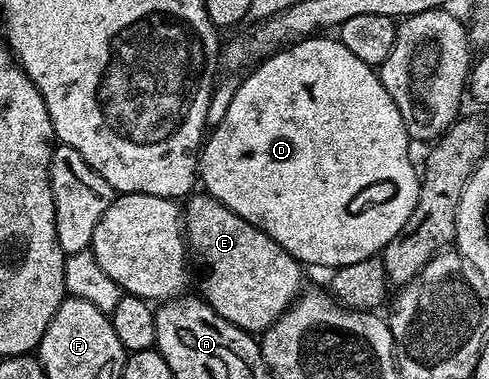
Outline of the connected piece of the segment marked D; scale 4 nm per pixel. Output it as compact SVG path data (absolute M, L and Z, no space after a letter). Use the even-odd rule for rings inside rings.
M314 35L298 40L288 47L281 47L270 53L252 70L254 73L234 91L221 122L217 126L212 126L211 132L203 142L199 158L199 181L204 192L210 197L223 203L223 207L235 211L235 215L247 219L247 223L259 227L259 231L271 235L271 239L275 239L275 243L279 243L279 247L286 249L302 266L326 265L329 271L336 271L345 265L359 263L359 259L378 256L385 250L387 243L395 239L398 229L402 229L407 219L411 219L411 211L415 211L415 203L421 194L421 178L418 166L416 169L409 158L411 138L403 123L403 115L399 115L395 99L387 95L387 87L383 87L378 70L363 63L363 59L358 59L353 52L347 51L347 47L343 47L343 43L336 36L329 36L333 35ZM368 185L389 185L389 205L373 205L366 213L349 213L349 204Z

